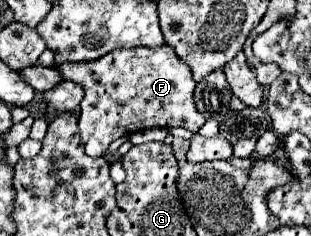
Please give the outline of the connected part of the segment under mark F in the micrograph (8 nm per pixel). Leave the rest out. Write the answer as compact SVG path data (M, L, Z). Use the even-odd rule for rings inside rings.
M168 45L156 49L116 49L98 61L66 63L56 65L56 69L62 73L62 79L74 81L84 89L78 129L90 157L106 155L108 145L128 133L152 127L184 127L196 133L206 121L194 105L192 93L196 83L192 79L192 71L178 61L174 49Z

